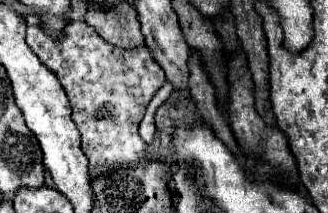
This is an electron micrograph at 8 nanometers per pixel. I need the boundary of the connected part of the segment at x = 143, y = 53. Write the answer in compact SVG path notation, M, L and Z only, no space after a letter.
M70 22L60 36L50 34L40 24L28 26L26 42L56 72L70 100L72 120L82 136L82 150L90 166L138 166L146 158L146 142L138 134L138 124L148 102L166 80L152 50L146 44L130 50L116 48L86 22Z

